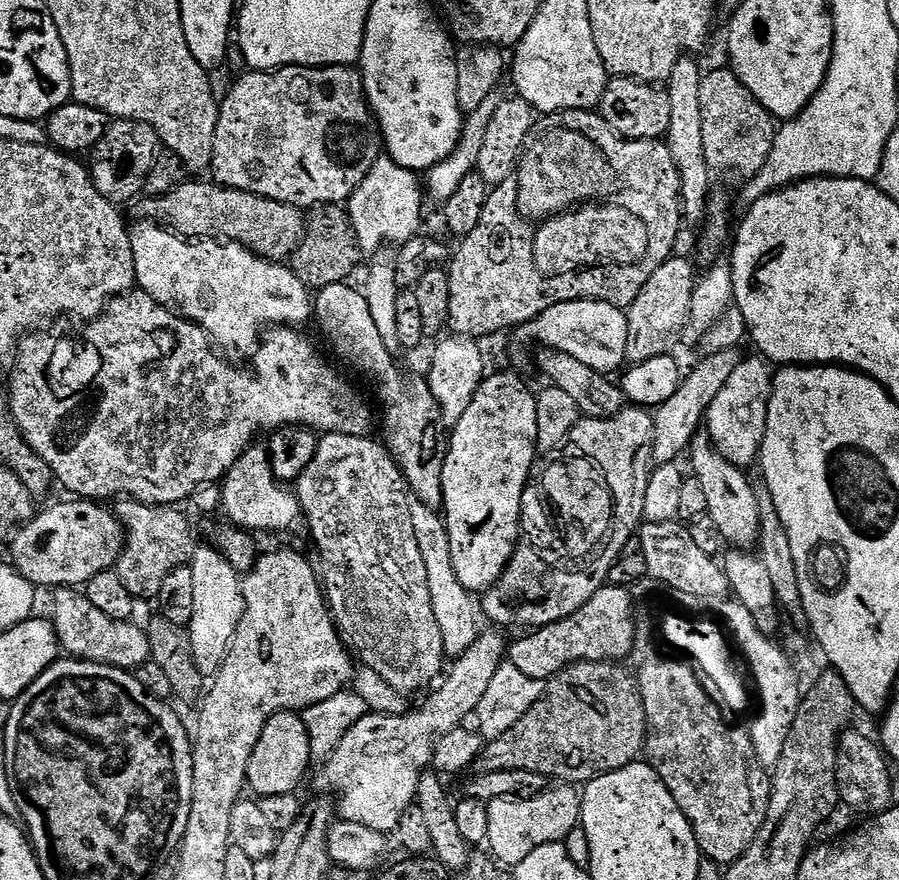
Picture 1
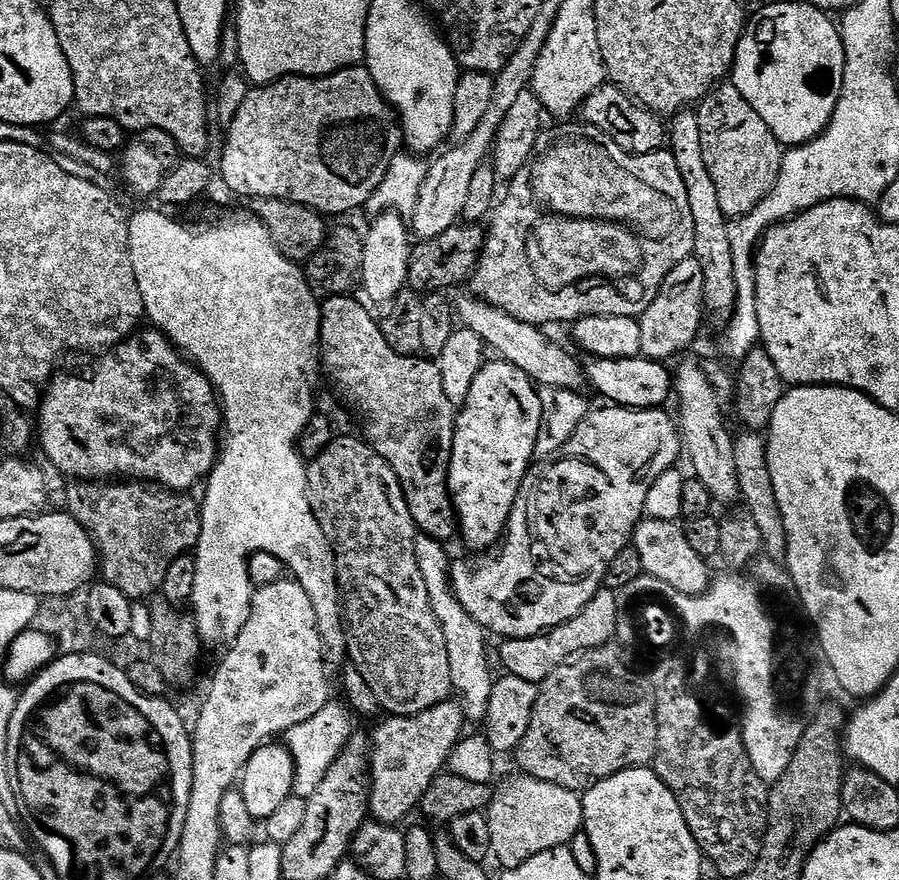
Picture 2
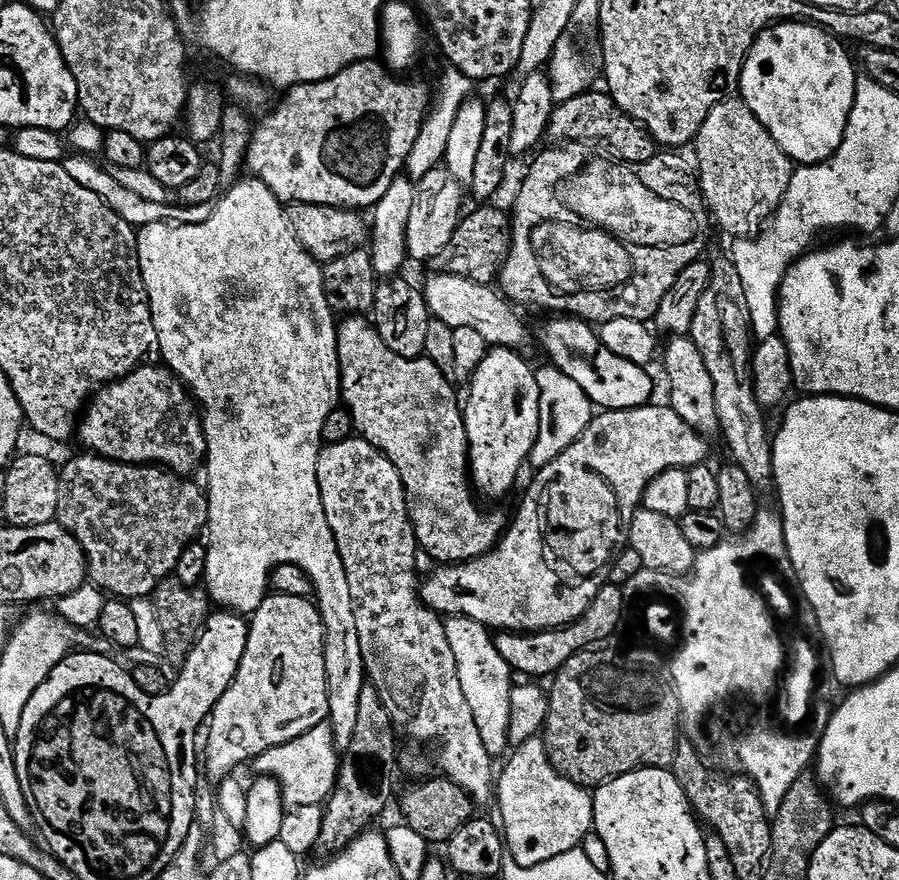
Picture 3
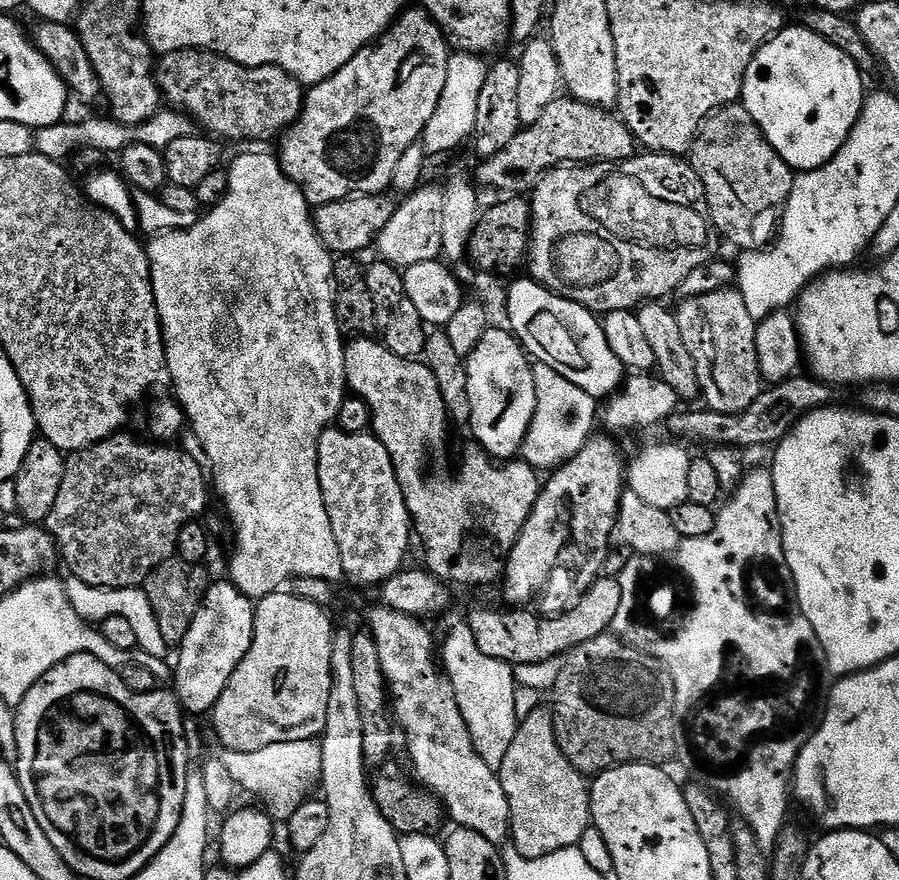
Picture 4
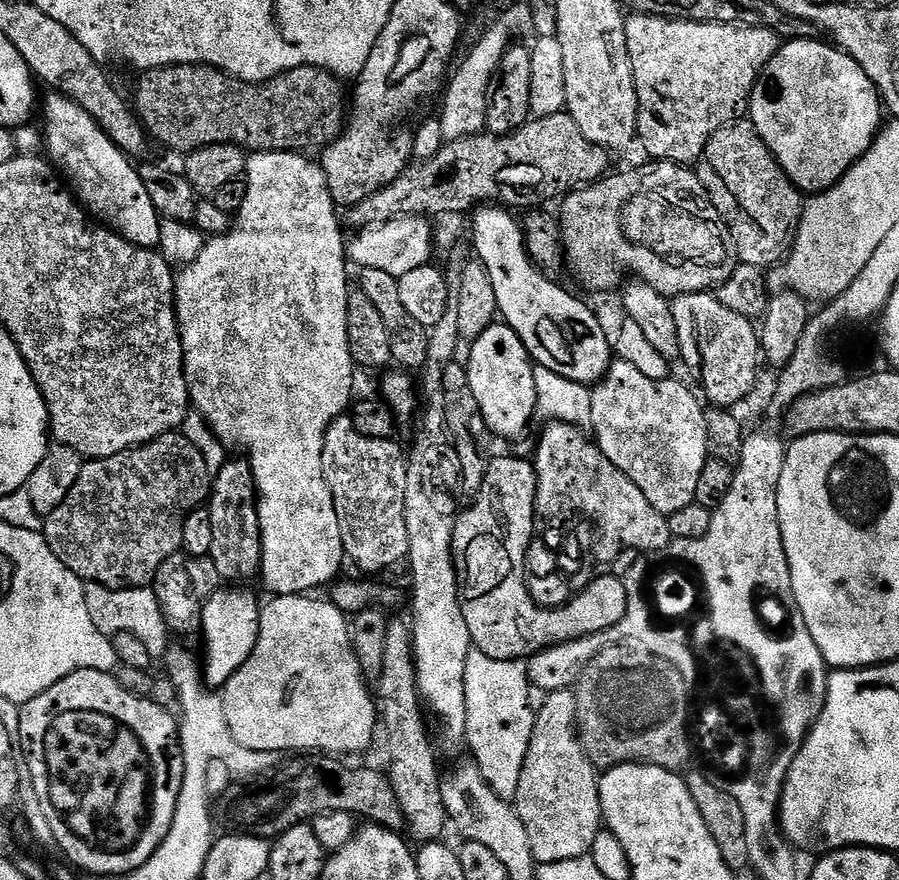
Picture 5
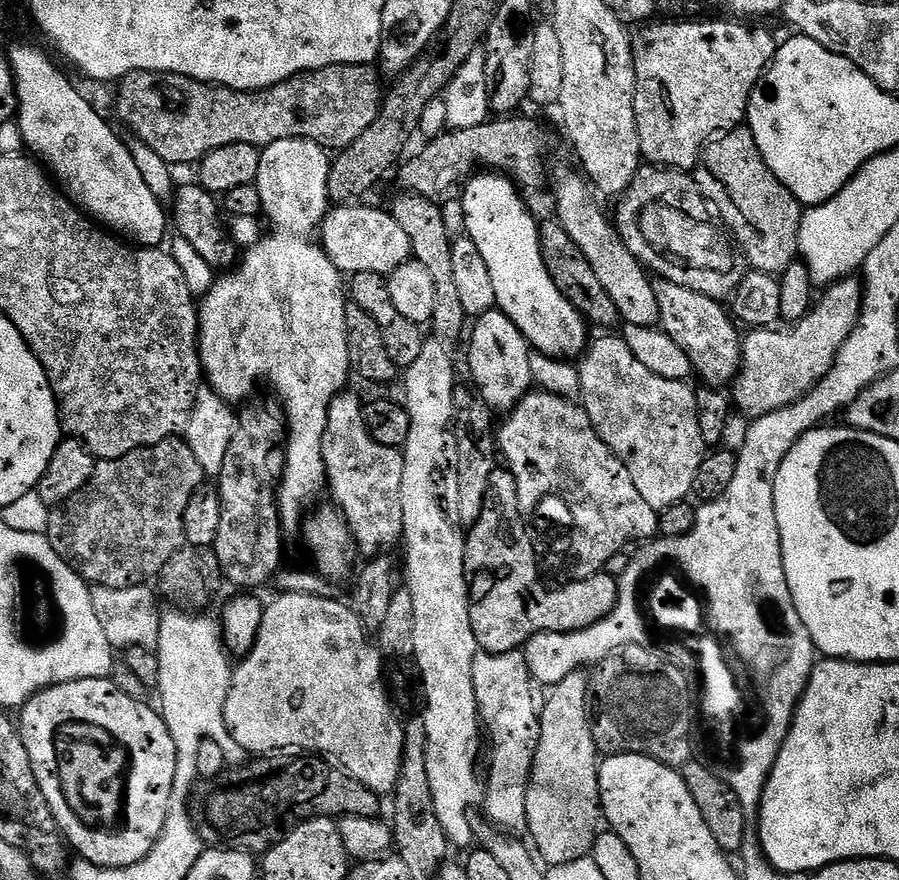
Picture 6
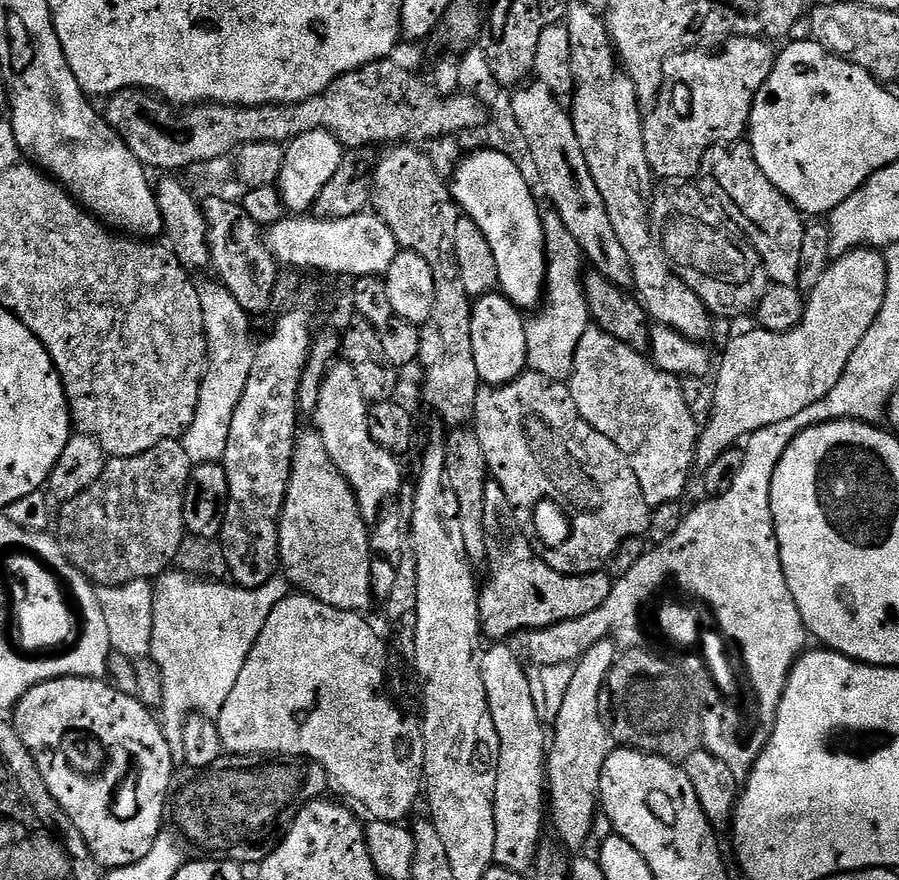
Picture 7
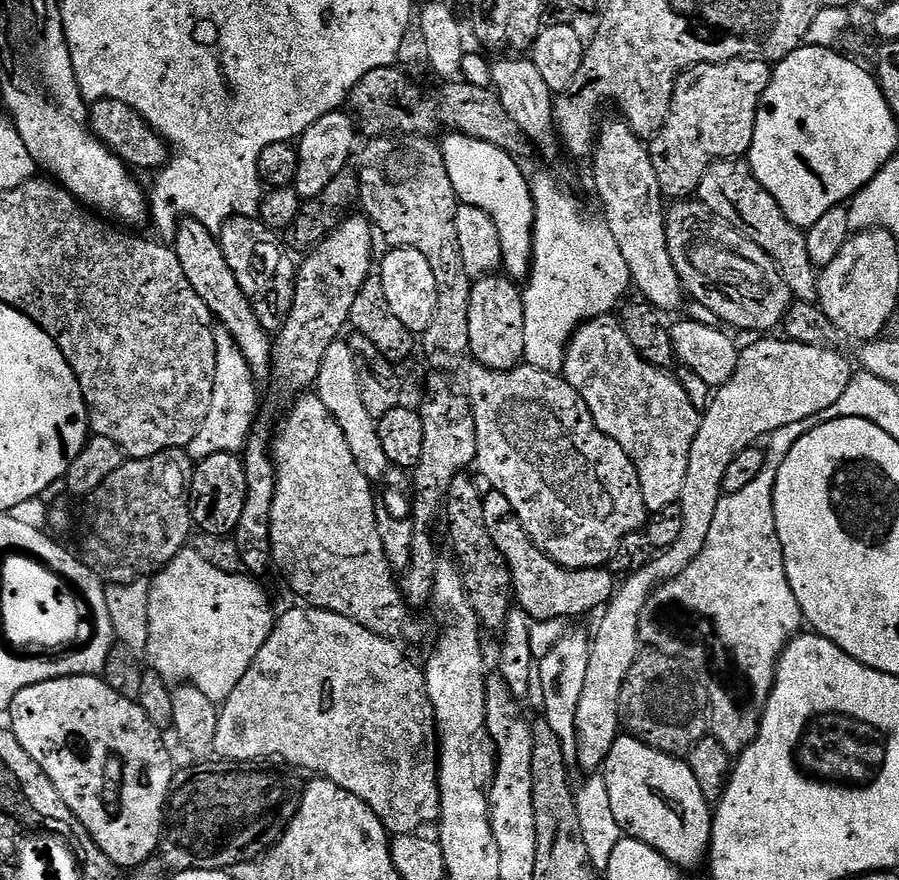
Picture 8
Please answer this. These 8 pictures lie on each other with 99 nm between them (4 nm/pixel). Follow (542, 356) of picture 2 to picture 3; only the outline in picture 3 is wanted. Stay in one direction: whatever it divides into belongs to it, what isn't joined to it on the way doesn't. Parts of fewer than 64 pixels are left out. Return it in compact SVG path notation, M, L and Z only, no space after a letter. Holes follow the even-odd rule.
M440 272L435 274L422 287L422 295L424 301L428 304L428 310L435 319L441 320L446 326L456 329L458 327L466 327L473 329L475 333L480 334L488 346L492 348L511 348L519 349L519 344L524 344L528 340L528 332L524 329L524 324L515 316L513 305L492 284L479 284L470 278L462 278L454 274L446 274Z

